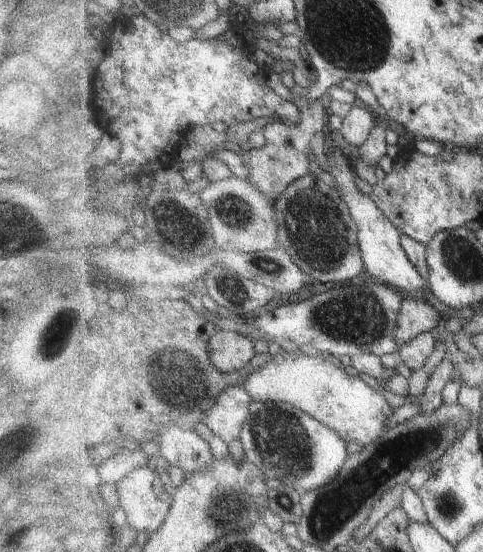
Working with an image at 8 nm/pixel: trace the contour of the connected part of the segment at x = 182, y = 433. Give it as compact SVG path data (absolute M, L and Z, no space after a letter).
M171 423L158 433L159 458L162 462L177 466L186 473L211 466L215 455L209 442L194 430Z

